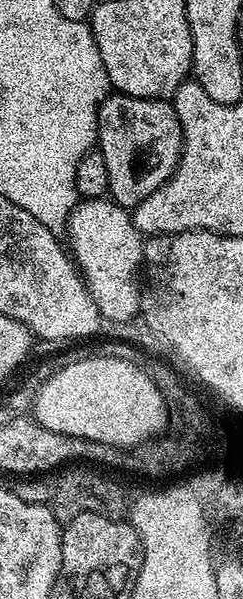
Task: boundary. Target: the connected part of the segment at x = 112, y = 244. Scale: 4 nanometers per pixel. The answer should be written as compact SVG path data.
M108 198L80 200L69 215L67 243L102 318L114 325L136 316L141 309L143 294L139 269L144 264L144 238L134 225L130 212Z

